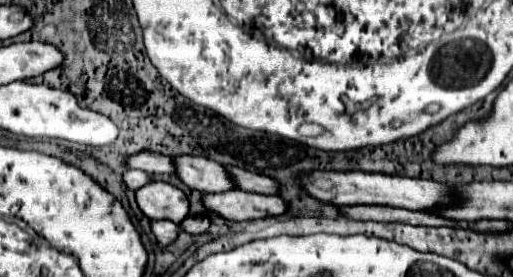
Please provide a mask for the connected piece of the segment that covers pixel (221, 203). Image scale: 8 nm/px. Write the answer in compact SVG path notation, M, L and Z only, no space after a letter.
M244 190L204 194L204 206L226 220L258 220L266 216L280 216L288 210L288 202L280 196L264 196Z

